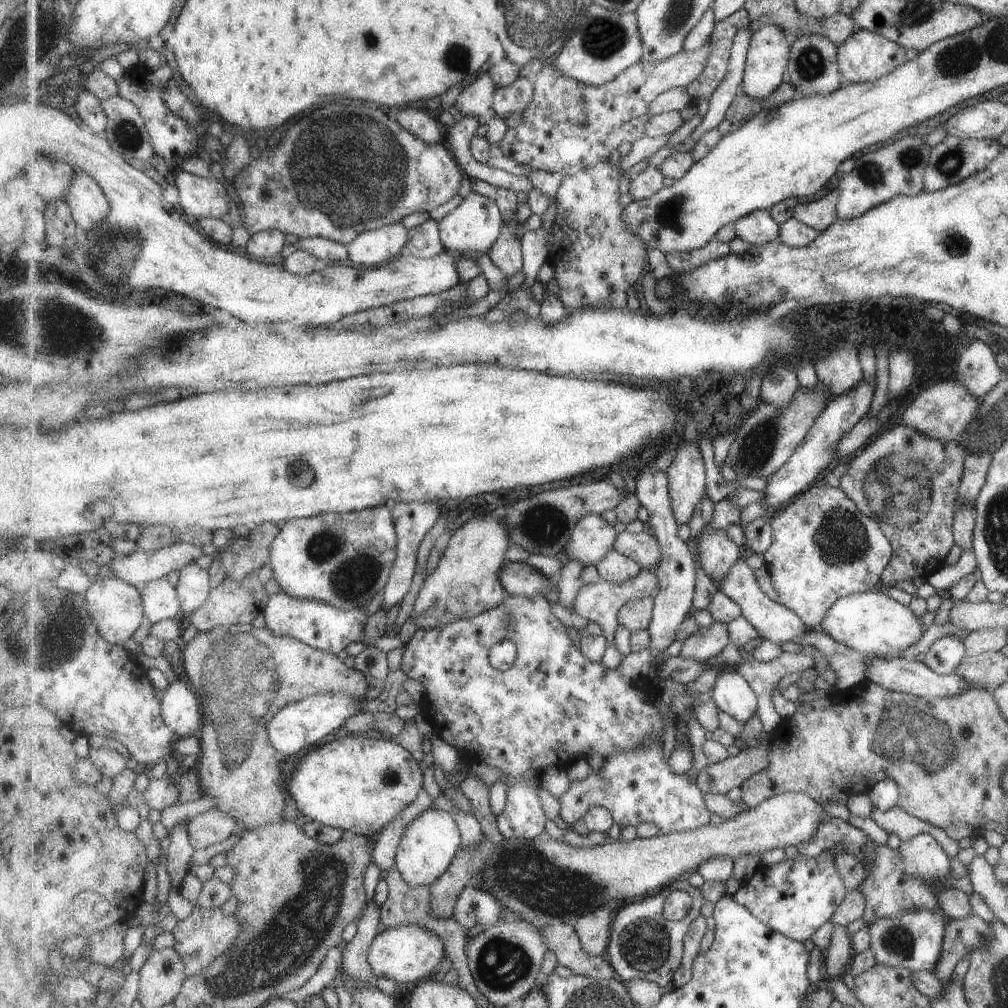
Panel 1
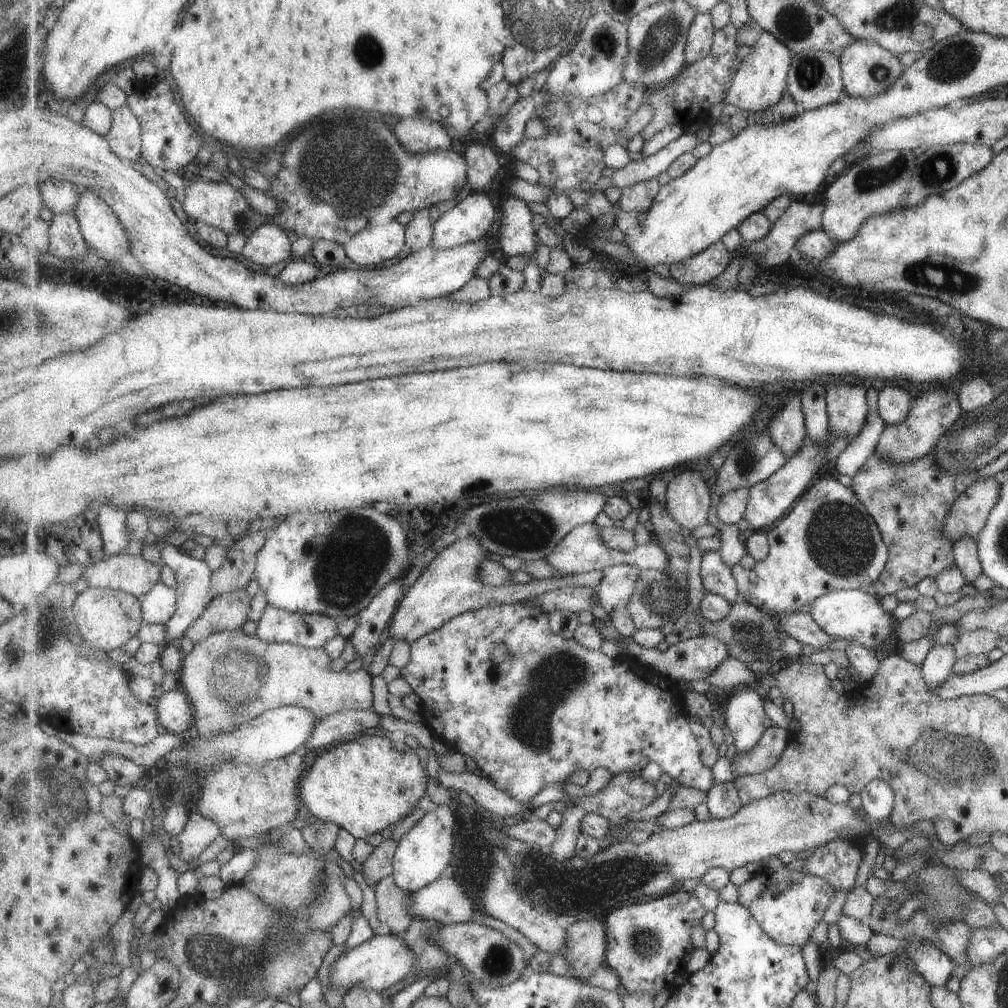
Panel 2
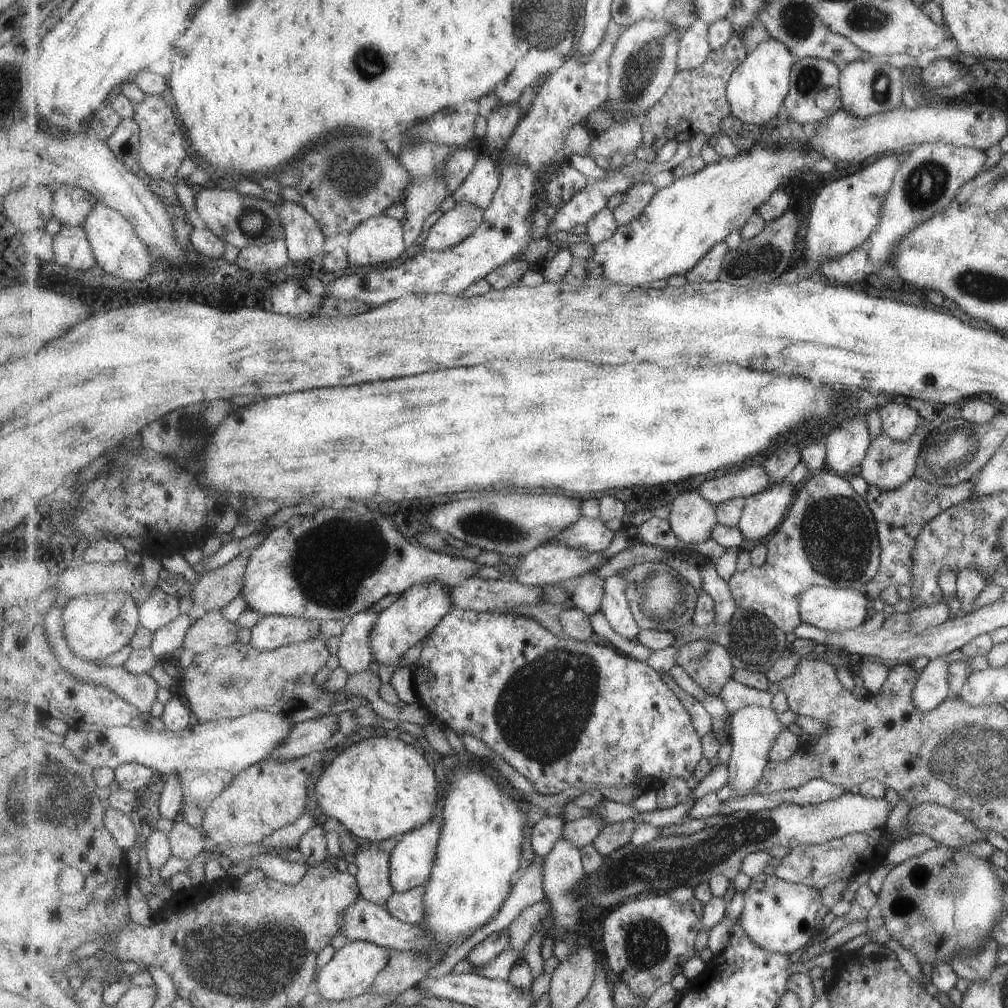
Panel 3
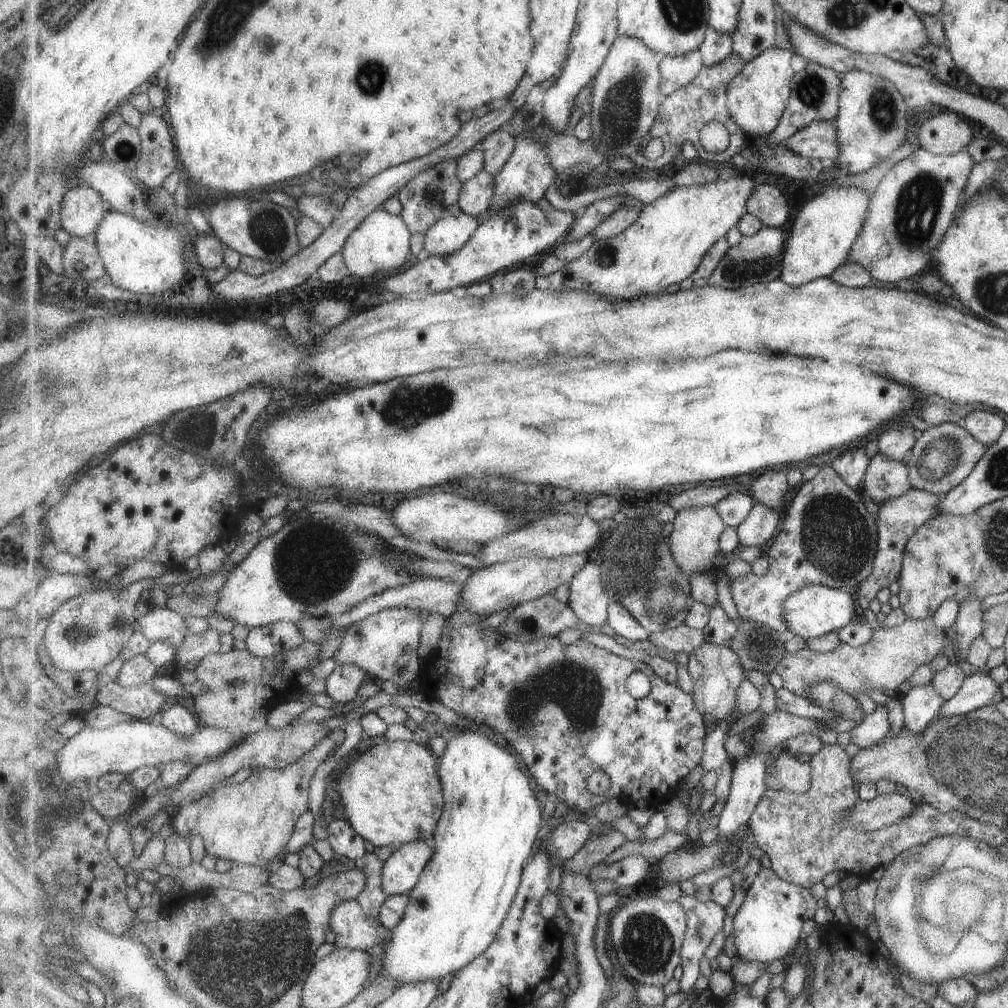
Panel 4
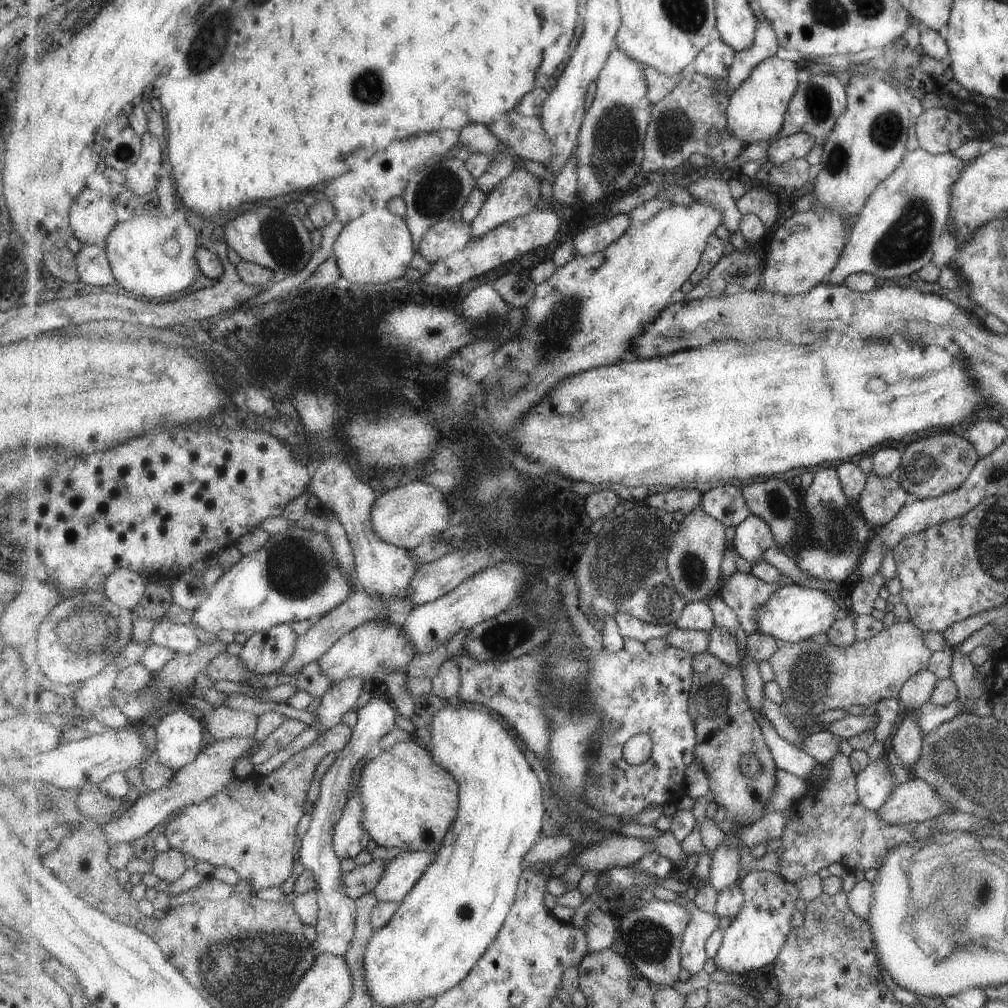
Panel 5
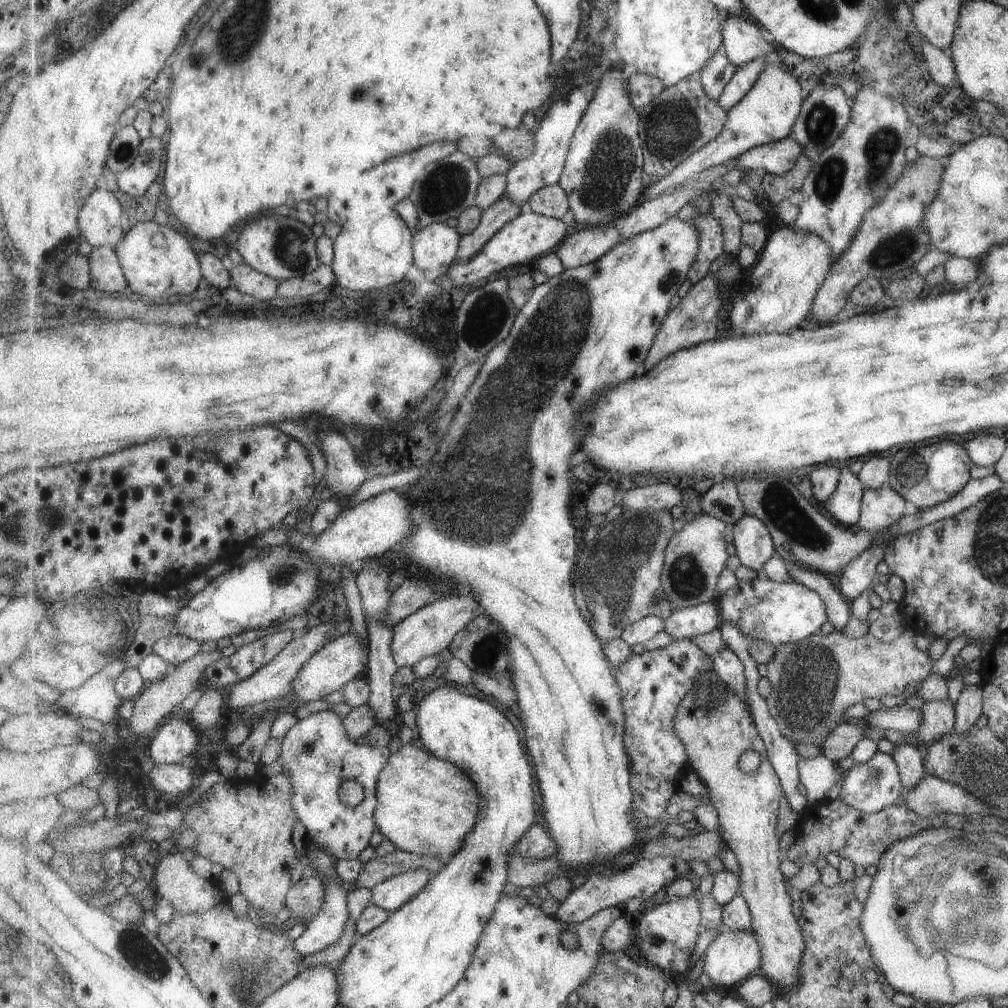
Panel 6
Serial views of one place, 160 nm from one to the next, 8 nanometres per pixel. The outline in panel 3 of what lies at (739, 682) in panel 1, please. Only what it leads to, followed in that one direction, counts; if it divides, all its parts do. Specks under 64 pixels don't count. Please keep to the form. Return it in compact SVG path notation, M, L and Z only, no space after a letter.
M757 705L746 706L732 713L728 721L728 737L732 750L727 762L730 766L728 781L733 788L734 796L751 794L763 776L770 760L771 749L777 740L776 736L779 736L783 729L787 729L777 718L777 713L775 709Z

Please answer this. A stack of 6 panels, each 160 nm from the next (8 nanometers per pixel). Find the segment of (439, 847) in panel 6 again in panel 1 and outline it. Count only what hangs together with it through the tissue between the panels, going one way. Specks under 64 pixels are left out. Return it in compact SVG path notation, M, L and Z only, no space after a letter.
M346 734L337 740L304 753L291 776L291 796L304 818L319 821L330 827L343 829L355 835L378 834L397 814L408 807L417 798L423 786L423 768L413 757L413 753L391 738L383 740L377 735L364 734L353 736Z

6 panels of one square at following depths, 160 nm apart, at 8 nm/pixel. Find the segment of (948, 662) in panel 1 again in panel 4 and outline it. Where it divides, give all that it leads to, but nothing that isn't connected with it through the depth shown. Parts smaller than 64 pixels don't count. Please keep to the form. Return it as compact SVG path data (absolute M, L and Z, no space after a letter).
M931 683L902 691L899 701L902 706L903 729L911 733L920 733L945 702Z

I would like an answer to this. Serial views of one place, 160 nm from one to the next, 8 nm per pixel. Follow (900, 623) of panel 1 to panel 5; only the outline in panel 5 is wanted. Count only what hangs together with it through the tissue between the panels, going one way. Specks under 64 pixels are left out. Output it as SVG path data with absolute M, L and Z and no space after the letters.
M791 582L781 589L777 589L766 605L760 609L759 631L773 635L786 643L800 643L817 634L825 633L827 635L837 618L837 610L839 610L838 602L831 593Z

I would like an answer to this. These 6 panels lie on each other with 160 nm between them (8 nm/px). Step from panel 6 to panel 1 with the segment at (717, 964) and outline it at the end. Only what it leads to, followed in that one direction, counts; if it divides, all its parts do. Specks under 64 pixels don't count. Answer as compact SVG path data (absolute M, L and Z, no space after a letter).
M827 849L816 857L799 854L795 859L785 858L774 865L760 864L733 898L773 930L803 943L809 940L824 922L831 920L846 893L844 880L836 869L832 850Z

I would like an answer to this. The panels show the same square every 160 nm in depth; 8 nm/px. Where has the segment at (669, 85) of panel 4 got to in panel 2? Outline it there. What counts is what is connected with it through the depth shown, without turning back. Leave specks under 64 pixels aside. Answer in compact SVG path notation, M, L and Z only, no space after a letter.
M711 11L700 12L695 17L686 42L687 63L696 63L711 52L716 31Z

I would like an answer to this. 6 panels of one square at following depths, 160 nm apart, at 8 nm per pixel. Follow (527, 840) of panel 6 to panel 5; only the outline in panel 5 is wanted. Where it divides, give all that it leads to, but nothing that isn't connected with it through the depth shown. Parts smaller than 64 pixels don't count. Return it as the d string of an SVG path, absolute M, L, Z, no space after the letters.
M553 835L543 837L534 844L534 848L526 854L525 863L530 866L535 863L555 863L559 858L565 858L571 854L575 846L575 840L567 835Z

